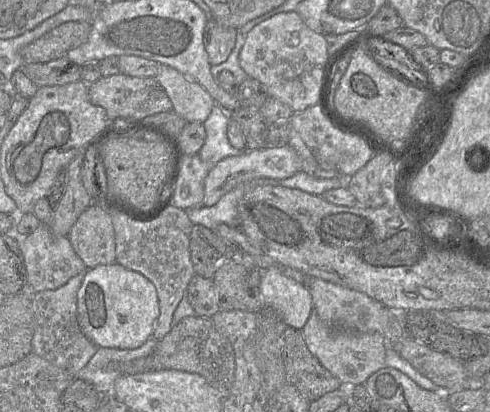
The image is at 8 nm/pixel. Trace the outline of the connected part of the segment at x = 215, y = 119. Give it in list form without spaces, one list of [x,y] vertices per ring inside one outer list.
[[[215,104],[209,117],[203,123],[206,131],[206,140],[198,155],[209,163],[216,164],[226,157],[233,157],[242,154],[242,150],[234,148],[229,142],[227,127],[232,112],[225,107]]]

